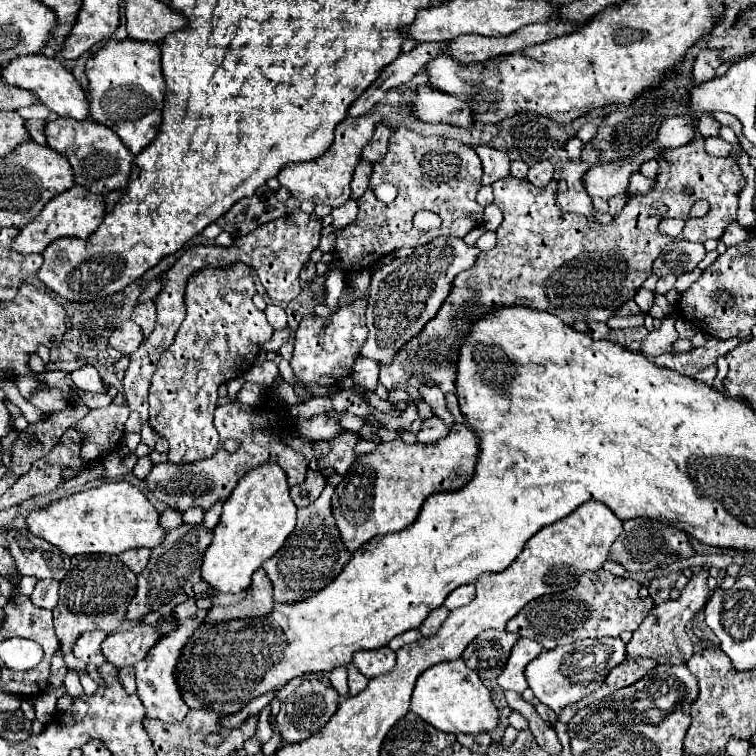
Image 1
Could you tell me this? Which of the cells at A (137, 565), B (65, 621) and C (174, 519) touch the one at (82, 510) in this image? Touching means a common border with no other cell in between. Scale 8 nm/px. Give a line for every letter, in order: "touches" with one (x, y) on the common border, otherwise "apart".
A: touches (134, 548)
B: touches (94, 553)
C: touches (160, 525)

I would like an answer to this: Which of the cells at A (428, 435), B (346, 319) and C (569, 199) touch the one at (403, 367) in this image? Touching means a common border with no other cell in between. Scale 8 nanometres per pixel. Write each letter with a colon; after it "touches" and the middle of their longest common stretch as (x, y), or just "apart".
A: apart
B: apart
C: touches (568, 211)

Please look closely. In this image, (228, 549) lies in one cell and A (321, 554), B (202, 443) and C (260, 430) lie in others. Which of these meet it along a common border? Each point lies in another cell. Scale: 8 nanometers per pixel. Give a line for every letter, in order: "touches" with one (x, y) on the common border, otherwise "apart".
A: touches (284, 540)
B: apart
C: touches (256, 467)

